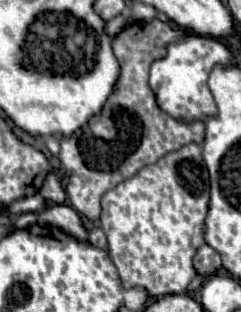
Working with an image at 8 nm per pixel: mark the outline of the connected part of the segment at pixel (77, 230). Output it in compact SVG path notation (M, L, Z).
M53 204L51 208L39 212L39 224L57 226L73 238L87 240L87 230L83 228L79 214L75 210L71 210L71 206L67 206L67 204Z

